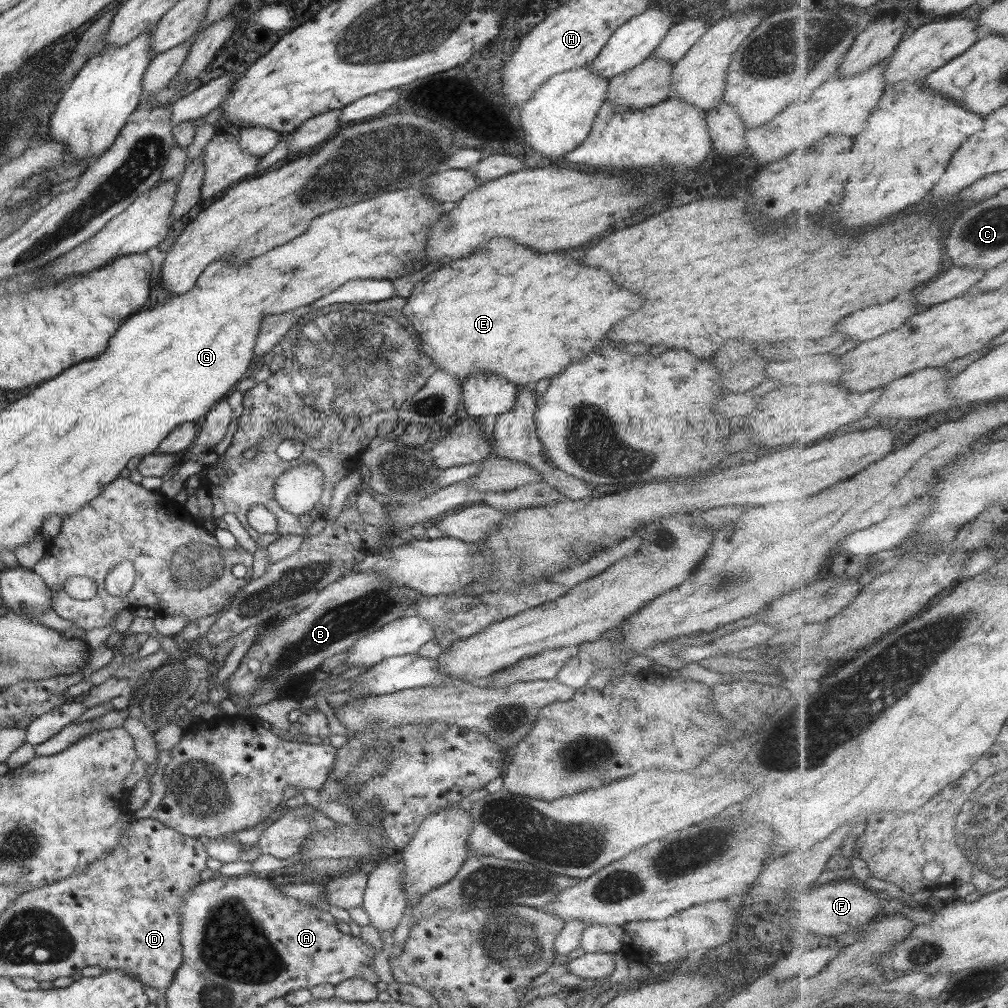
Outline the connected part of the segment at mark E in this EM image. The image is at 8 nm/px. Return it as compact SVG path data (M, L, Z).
M495 237L480 249L473 252L469 258L455 260L455 262L447 264L445 268L435 270L425 276L411 289L410 295L406 298L405 306L402 308L403 314L410 320L409 324L415 330L421 350L430 358L436 370L442 369L455 375L459 384L471 373L495 373L505 378L505 380L511 381L515 386L527 384L528 382L536 383L539 379L545 377L553 378L567 365L577 359L583 359L583 356L602 344L605 341L603 336L611 330L611 326L615 322L619 322L623 316L627 316L627 312L633 312L643 304L643 300L639 296L631 294L629 290L623 290L623 288L615 286L611 282L611 278L607 276L607 272L591 268L591 266L583 266L581 262L577 262L575 258L569 258L565 254L547 252L547 254L541 256L539 252L529 250L529 248L525 248L525 246L517 244L517 242L511 242L507 238Z

